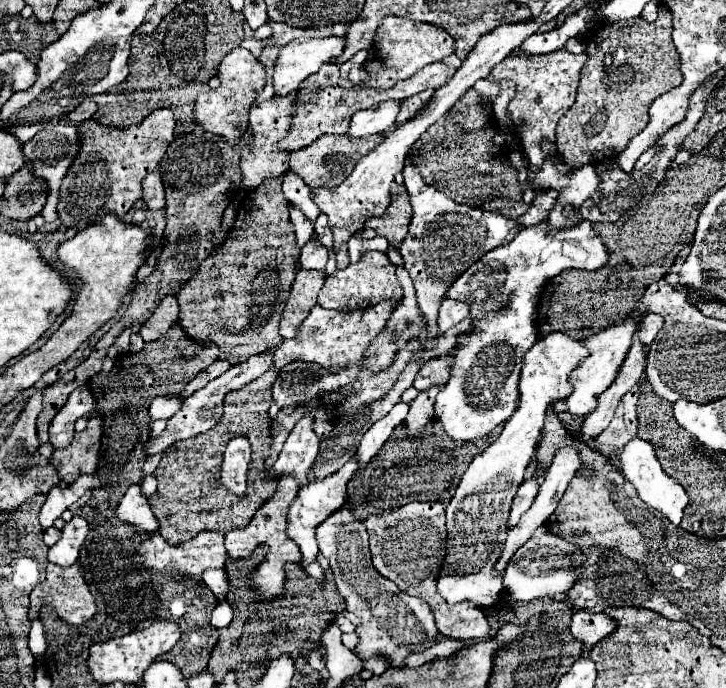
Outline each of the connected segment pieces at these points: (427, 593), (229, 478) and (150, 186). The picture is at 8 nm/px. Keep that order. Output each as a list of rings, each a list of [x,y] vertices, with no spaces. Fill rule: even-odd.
[[[437,573],[429,577],[429,581],[421,581],[421,585],[413,585],[409,595],[417,595],[425,599],[435,615],[435,625],[439,633],[447,639],[483,639],[489,635],[491,627],[485,619],[485,613],[471,603],[449,605],[437,593]]]
[[[235,437],[233,441],[229,441],[229,445],[225,449],[225,457],[223,457],[221,481],[235,495],[243,495],[245,493],[243,469],[247,467],[249,457],[251,457],[251,447],[249,447],[247,439]]]
[[[153,171],[145,177],[143,181],[143,201],[145,207],[151,211],[165,209],[165,187],[163,187],[163,177],[161,171]]]

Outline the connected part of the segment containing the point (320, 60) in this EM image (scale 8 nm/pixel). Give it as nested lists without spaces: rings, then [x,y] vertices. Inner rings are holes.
[[[299,37],[281,47],[273,73],[277,95],[293,93],[321,65],[337,59],[345,49],[345,37]]]

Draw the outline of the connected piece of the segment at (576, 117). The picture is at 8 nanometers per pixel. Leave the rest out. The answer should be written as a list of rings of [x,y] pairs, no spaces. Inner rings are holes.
[[[661,5],[659,17],[653,23],[637,17],[598,27],[590,34],[575,105],[557,125],[557,147],[569,165],[615,159],[649,123],[651,103],[665,91],[681,85],[683,75],[671,41],[671,21],[673,15]],[[605,55],[613,57],[609,69],[603,67]]]

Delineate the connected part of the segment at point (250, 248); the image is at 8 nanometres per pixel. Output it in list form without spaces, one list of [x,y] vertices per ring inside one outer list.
[[[281,177],[273,181],[265,181],[263,185],[259,185],[257,189],[249,191],[243,197],[241,209],[235,219],[235,227],[231,229],[223,247],[217,249],[213,257],[207,257],[201,263],[201,269],[197,271],[195,279],[185,283],[185,287],[177,295],[177,301],[181,307],[179,325],[187,333],[187,337],[203,345],[209,345],[209,343],[217,345],[221,351],[219,359],[225,359],[231,365],[241,363],[257,353],[275,349],[277,343],[279,345],[283,343],[283,337],[279,333],[279,321],[281,321],[285,303],[289,299],[295,273],[299,271],[299,249],[295,243],[295,229],[289,219],[287,199],[283,197],[281,183],[283,183]]]

